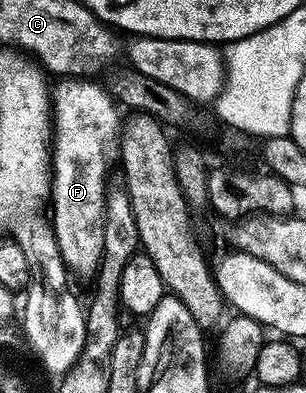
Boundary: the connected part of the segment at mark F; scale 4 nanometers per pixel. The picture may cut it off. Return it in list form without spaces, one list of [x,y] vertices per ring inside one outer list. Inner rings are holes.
[[[63,78],[58,81],[59,85],[54,85],[53,91],[50,93],[51,107],[53,109],[53,153],[51,156],[51,198],[49,201],[49,223],[53,229],[53,237],[55,243],[60,246],[61,258],[64,259],[64,266],[67,267],[68,273],[72,277],[88,276],[94,277],[99,270],[99,263],[102,262],[102,247],[105,243],[105,212],[106,212],[106,194],[108,189],[108,179],[104,177],[107,174],[107,147],[112,147],[113,141],[116,139],[117,133],[121,128],[120,109],[117,107],[116,101],[111,99],[111,93],[102,83],[94,82],[91,78]]]

